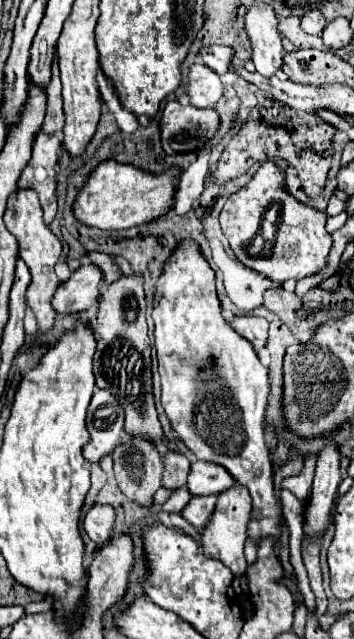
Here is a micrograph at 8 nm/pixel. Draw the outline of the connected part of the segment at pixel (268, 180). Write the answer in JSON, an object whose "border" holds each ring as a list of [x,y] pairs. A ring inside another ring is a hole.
{"border":[[[264,163],[246,187],[230,195],[220,213],[222,233],[226,235],[234,255],[246,267],[252,267],[258,273],[266,275],[274,285],[282,285],[288,279],[302,279],[326,265],[326,257],[332,247],[332,237],[324,229],[324,223],[324,213],[300,205],[284,191],[282,169],[274,167],[272,163]],[[272,207],[276,211],[276,219],[274,235],[268,239],[264,235],[264,219]]]}

